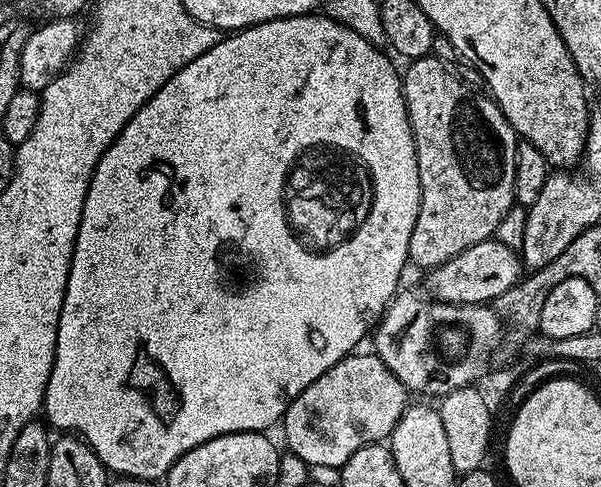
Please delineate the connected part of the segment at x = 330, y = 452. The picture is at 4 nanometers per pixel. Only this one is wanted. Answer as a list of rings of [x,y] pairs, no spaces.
[[[352,354],[345,357],[341,362],[337,362],[329,370],[325,370],[325,374],[321,374],[321,378],[317,378],[317,382],[313,382],[302,392],[298,398],[287,408],[287,413],[283,415],[281,421],[281,429],[283,428],[283,436],[287,439],[290,455],[301,458],[312,469],[315,468],[335,468],[342,469],[345,462],[349,462],[349,458],[353,458],[353,454],[357,454],[357,450],[361,450],[370,444],[377,444],[386,441],[390,437],[391,432],[397,426],[397,422],[401,418],[401,414],[409,406],[409,393],[407,387],[400,382],[397,374],[393,374],[393,370],[389,370],[389,366],[385,366],[385,362],[381,362],[381,358],[374,354],[368,356],[359,356],[360,354]]]

